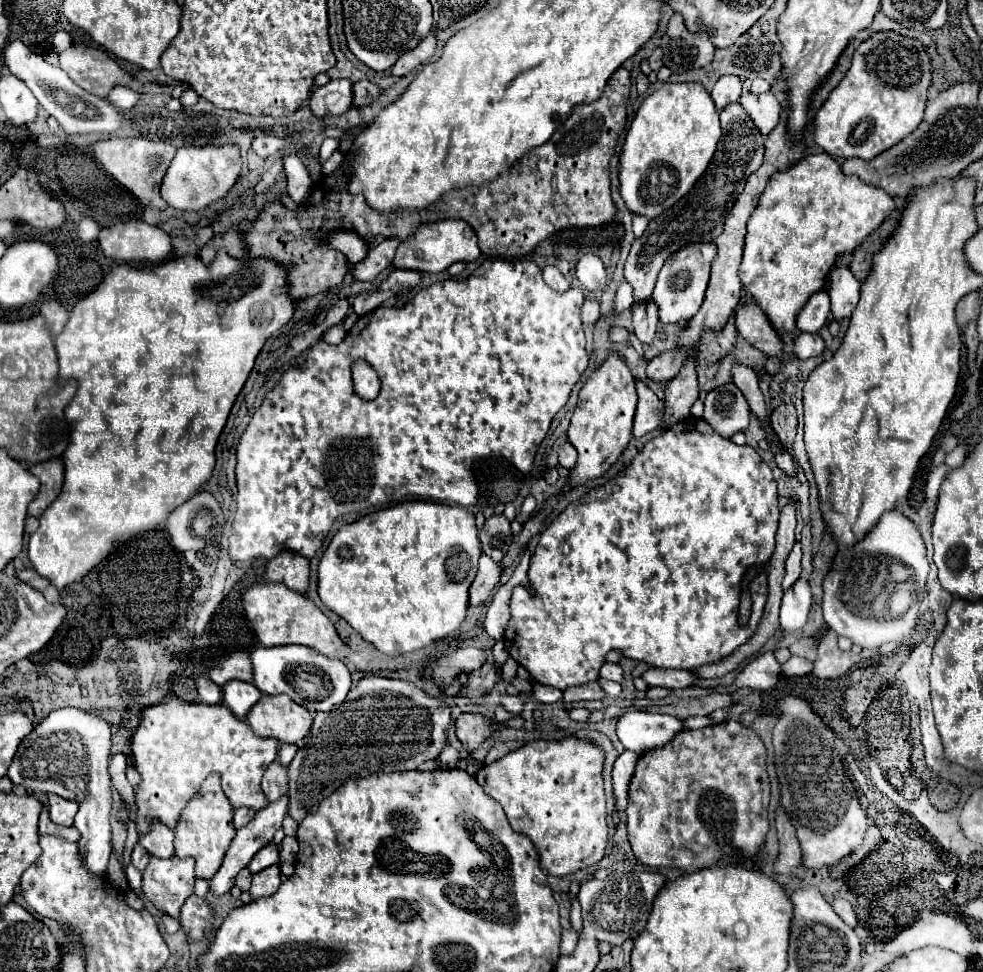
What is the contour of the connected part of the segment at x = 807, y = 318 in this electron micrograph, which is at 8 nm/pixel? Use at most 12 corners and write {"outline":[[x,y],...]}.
{"outline":[[815,292],[797,316],[801,332],[819,332],[829,318],[829,296]]}

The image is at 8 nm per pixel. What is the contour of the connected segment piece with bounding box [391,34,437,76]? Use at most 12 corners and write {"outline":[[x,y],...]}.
{"outline":[[429,34],[417,48],[399,56],[393,76],[407,76],[435,54]]}

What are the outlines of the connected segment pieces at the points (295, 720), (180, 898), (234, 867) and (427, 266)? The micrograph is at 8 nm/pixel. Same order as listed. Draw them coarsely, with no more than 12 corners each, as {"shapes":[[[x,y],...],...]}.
{"shapes":[[[285,694],[262,695],[247,714],[257,736],[299,742],[311,714]],[[151,856],[143,894],[179,914],[193,892],[193,858]],[[287,796],[271,802],[237,830],[219,872],[215,894],[235,884],[239,870],[273,840],[287,814]],[[463,220],[421,224],[393,266],[443,272],[481,256]]]}

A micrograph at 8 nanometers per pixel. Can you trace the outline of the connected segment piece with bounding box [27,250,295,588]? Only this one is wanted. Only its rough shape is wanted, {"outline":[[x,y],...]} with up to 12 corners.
{"outline":[[273,260],[115,266],[55,340],[55,588],[211,478]]}

